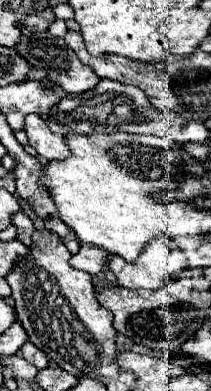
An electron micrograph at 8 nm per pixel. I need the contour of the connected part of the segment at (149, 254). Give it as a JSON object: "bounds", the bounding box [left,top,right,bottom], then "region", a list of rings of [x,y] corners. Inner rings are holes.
{"bounds":[109,236,185,288],"region":[[[159,236],[149,242],[135,264],[119,256],[111,256],[109,260],[109,268],[117,276],[117,286],[123,288],[161,288],[171,282],[171,278],[177,280],[183,266],[185,260],[169,236]]]}

